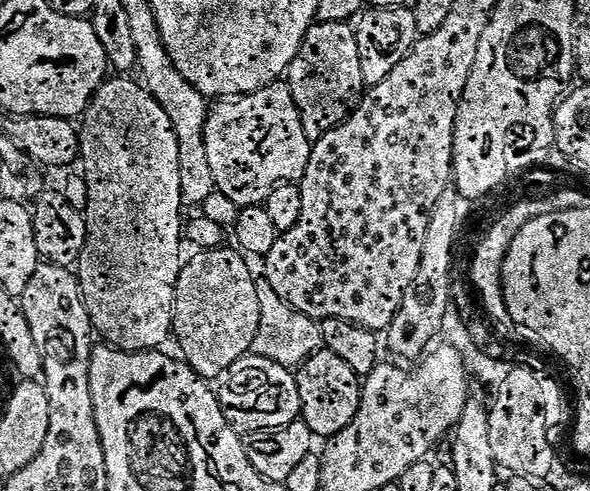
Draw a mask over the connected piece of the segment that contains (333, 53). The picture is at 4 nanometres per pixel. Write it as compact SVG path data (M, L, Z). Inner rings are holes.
M317 22L314 24L307 32L296 60L289 66L287 81L295 104L299 108L303 128L311 140L319 139L329 130L340 126L353 113L367 90L363 80L363 64L359 60L356 29L348 22Z

